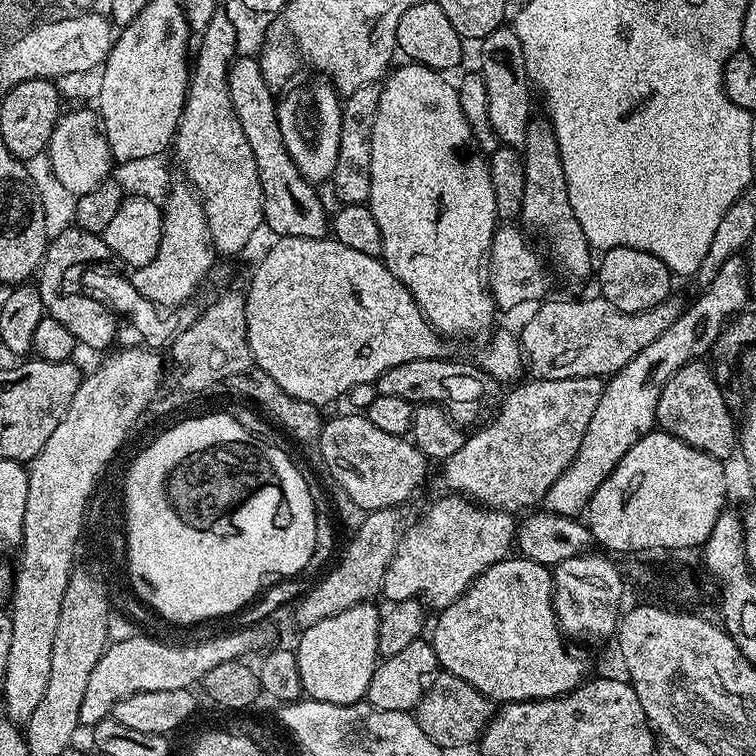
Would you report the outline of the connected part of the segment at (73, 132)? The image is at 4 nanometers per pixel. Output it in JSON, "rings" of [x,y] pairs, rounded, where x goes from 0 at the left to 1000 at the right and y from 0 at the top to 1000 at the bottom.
{"rings":[[[106,143],[102,148],[86,147],[74,161],[69,181],[61,197],[61,206],[69,210],[69,228],[74,238],[95,254],[97,261],[124,251],[136,238],[144,237],[143,228],[151,221],[148,201],[143,196],[143,185],[138,180],[135,160],[126,147]]]}

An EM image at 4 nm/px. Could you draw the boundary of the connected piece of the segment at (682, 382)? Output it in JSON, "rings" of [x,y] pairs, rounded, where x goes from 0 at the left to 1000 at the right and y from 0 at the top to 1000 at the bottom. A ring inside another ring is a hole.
{"rings":[[[931,479],[902,484],[884,501],[870,526],[868,561],[888,577],[897,578],[913,591],[929,595],[954,611],[962,610],[962,603],[967,598],[972,599],[976,593],[975,557],[968,557],[963,529]]]}

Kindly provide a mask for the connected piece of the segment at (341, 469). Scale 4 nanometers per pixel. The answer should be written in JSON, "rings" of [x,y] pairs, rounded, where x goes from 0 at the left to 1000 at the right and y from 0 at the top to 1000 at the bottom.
{"rings":[[[444,548],[430,560],[423,571],[421,594],[434,624],[440,630],[443,644],[455,648],[463,659],[481,672],[484,679],[499,677],[507,672],[524,672],[534,667],[556,646],[556,639],[566,630],[569,610],[566,604],[557,601],[544,581],[522,577],[521,574],[505,574],[495,558],[489,558],[485,549],[463,548],[466,550],[451,550]]]}

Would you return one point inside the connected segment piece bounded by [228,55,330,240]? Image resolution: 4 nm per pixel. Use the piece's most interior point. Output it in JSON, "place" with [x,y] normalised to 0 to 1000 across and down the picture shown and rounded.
{"place":[385,274]}

